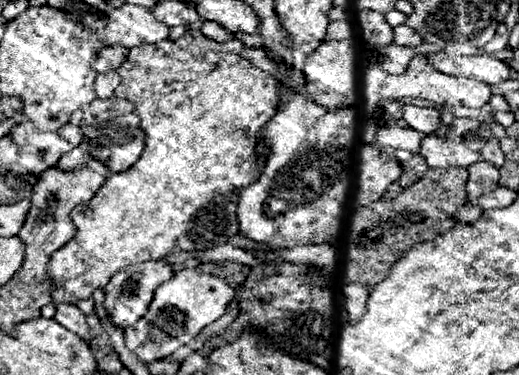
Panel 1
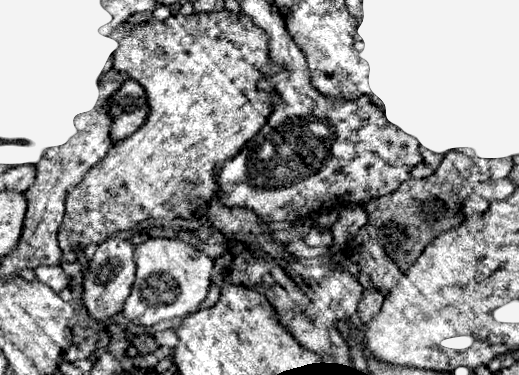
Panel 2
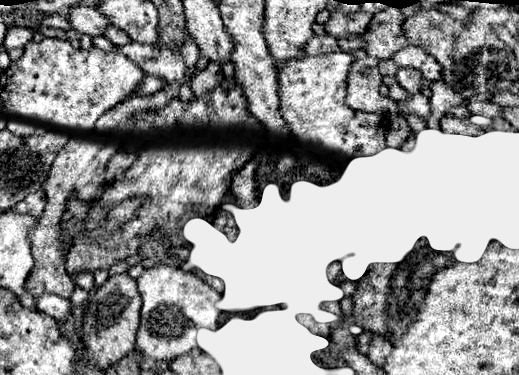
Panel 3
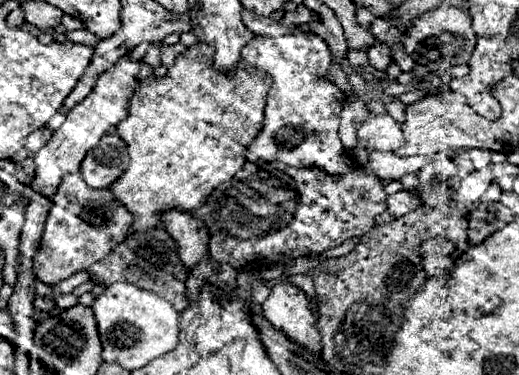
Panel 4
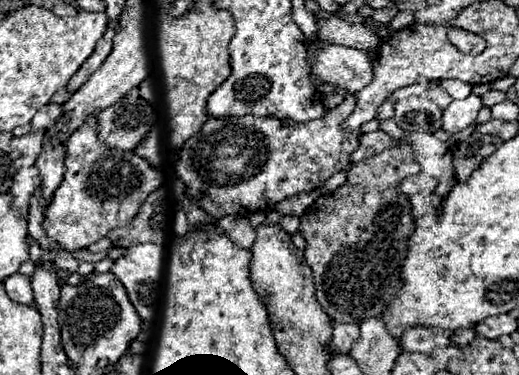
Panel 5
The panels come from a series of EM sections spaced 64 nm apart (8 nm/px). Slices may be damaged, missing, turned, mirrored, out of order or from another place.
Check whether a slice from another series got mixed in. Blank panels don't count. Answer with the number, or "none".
none

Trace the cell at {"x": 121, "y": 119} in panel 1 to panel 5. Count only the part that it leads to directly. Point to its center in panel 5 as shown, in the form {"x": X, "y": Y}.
{"x": 124, "y": 125}

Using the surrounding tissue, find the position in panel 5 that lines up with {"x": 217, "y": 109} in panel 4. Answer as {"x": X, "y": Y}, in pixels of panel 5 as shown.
{"x": 177, "y": 62}

